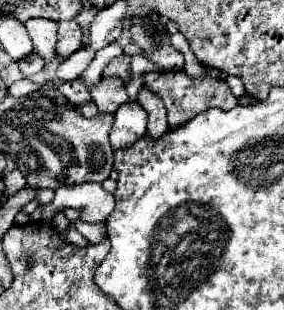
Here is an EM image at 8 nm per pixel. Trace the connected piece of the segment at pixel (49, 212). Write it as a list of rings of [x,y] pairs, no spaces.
[[[84,183],[74,187],[60,187],[50,205],[44,205],[42,219],[52,221],[52,217],[65,208],[79,209],[80,216],[88,223],[106,221],[114,209],[114,197],[102,189],[100,183]]]

